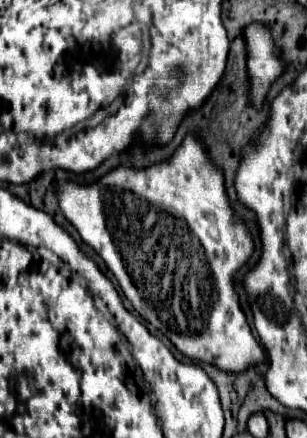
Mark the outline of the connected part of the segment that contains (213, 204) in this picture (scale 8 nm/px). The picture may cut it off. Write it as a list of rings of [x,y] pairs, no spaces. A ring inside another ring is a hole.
[[[186,135],[174,157],[166,163],[152,165],[150,173],[148,169],[134,171],[118,167],[94,185],[58,183],[58,205],[82,241],[106,261],[134,309],[162,331],[180,353],[236,373],[264,361],[264,351],[252,337],[232,285],[234,273],[250,259],[254,245],[244,223],[230,211],[222,171],[208,161],[208,153],[196,137]]]

